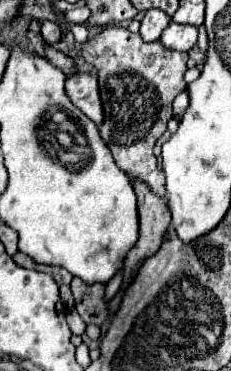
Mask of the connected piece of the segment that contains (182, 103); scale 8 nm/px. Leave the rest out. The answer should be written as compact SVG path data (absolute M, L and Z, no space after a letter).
M187 89L179 94L173 101L173 116L181 119L189 106L189 96Z

